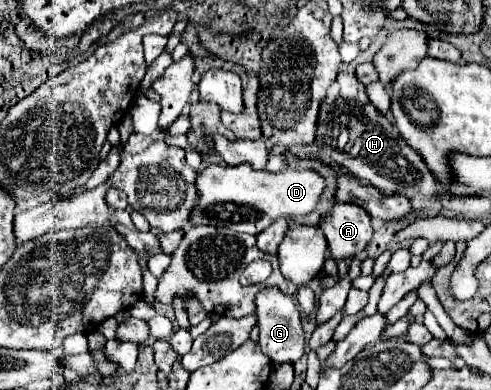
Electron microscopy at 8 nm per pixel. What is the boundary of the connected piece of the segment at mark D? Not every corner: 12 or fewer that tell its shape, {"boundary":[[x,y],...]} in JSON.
{"boundary":[[209,164],[191,224],[257,236],[309,214],[315,170]]}

